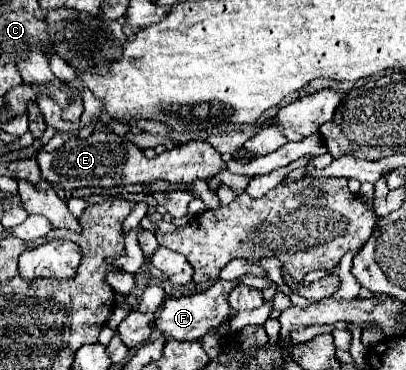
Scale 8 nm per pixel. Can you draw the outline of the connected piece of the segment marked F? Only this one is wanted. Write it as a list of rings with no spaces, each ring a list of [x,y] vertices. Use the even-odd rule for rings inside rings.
[[[218,279],[210,289],[196,293],[196,295],[186,295],[186,297],[166,297],[164,303],[160,305],[160,311],[154,319],[154,327],[164,335],[180,341],[196,341],[204,337],[212,327],[218,327],[226,315],[228,315],[228,293],[236,287],[236,281],[224,281]]]

